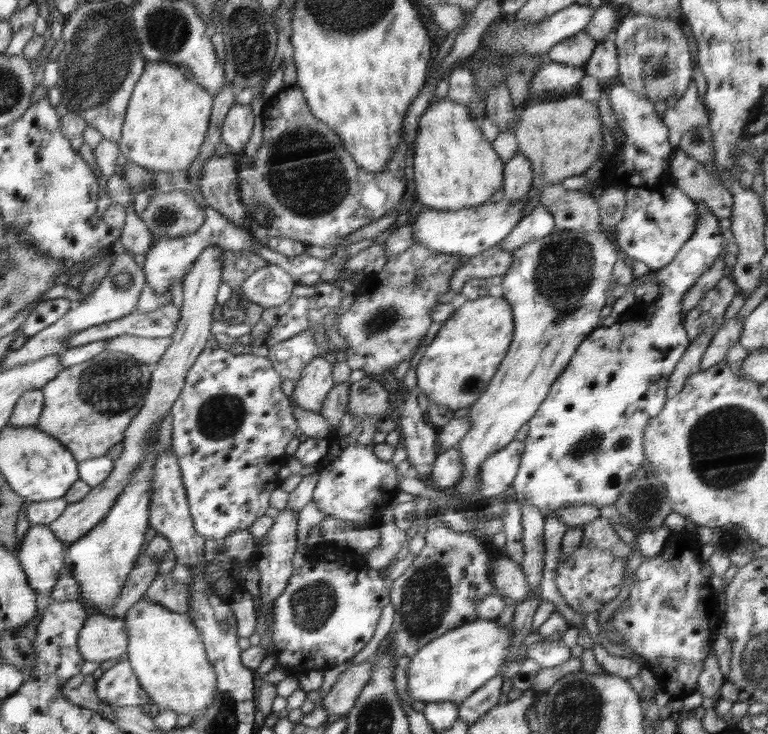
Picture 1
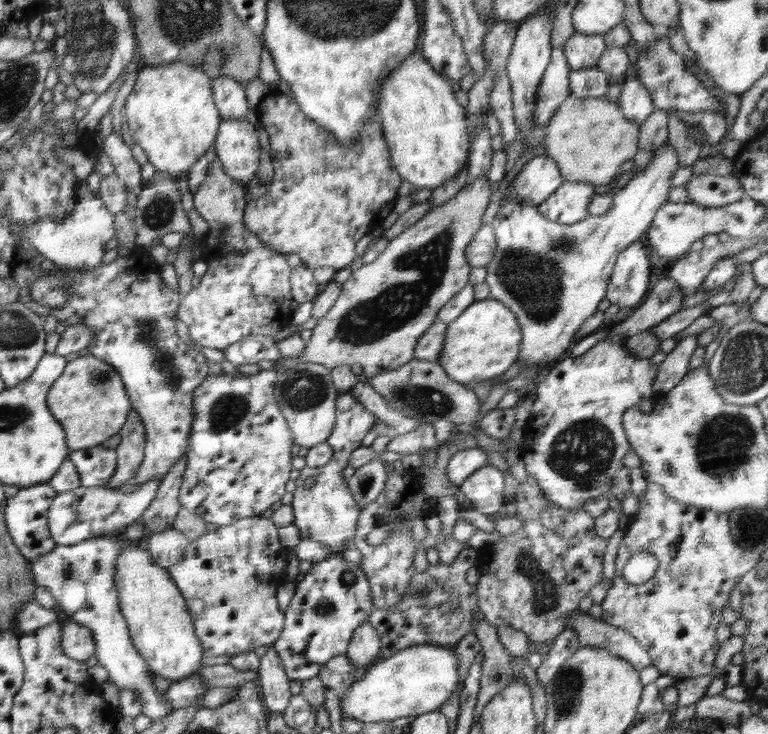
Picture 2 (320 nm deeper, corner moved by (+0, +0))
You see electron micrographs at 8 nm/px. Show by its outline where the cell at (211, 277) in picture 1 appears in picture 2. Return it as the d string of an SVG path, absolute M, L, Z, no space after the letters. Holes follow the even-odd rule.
M135 410L128 416L127 422L117 434L121 436L121 441L115 448L118 467L113 478L106 485L109 489L120 487L122 482L134 476L144 462L145 442L148 438L144 422Z

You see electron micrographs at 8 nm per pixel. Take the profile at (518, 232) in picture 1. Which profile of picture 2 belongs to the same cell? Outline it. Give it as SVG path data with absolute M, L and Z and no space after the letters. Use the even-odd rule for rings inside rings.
M564 181L548 199L541 202L538 212L560 224L572 224L589 215L589 204L594 199L595 186L589 183Z

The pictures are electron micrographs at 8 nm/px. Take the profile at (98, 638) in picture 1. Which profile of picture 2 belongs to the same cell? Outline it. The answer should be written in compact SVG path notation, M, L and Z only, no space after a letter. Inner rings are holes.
M66 619L64 634L61 640L61 647L73 660L86 662L86 660L97 654L93 630L85 625Z

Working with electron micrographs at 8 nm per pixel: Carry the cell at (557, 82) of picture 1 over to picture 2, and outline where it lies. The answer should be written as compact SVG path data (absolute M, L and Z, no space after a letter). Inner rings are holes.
M596 66L574 69L569 74L569 91L581 99L605 97L609 85L609 76Z

